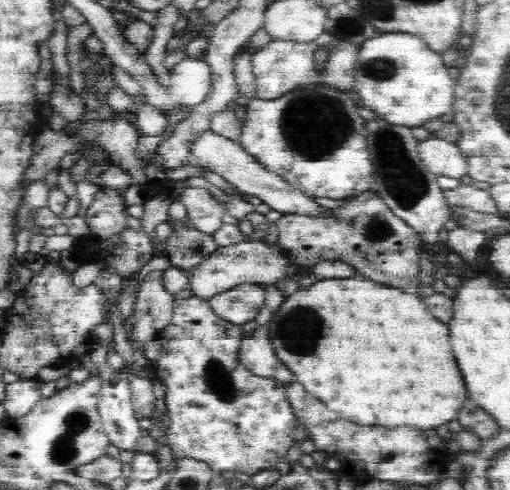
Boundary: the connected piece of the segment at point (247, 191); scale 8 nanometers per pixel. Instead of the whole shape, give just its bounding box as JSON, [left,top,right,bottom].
[190,130,335,217]

